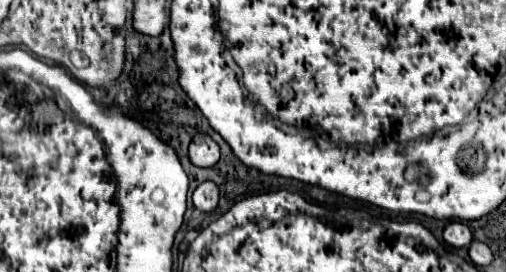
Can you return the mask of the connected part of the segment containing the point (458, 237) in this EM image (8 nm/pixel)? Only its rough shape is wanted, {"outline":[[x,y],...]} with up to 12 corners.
{"outline":[[462,222],[444,228],[444,240],[454,248],[472,242],[472,232]]}

